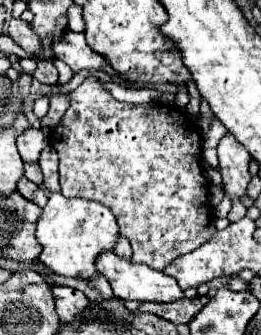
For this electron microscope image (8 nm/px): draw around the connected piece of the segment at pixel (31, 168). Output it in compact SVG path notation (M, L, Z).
M24 163L25 176L31 182L40 185L43 183L43 174L37 163Z

